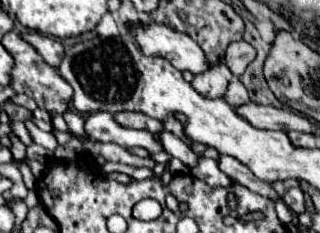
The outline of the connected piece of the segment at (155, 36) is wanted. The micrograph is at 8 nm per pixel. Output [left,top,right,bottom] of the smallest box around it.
[133,22,211,74]

